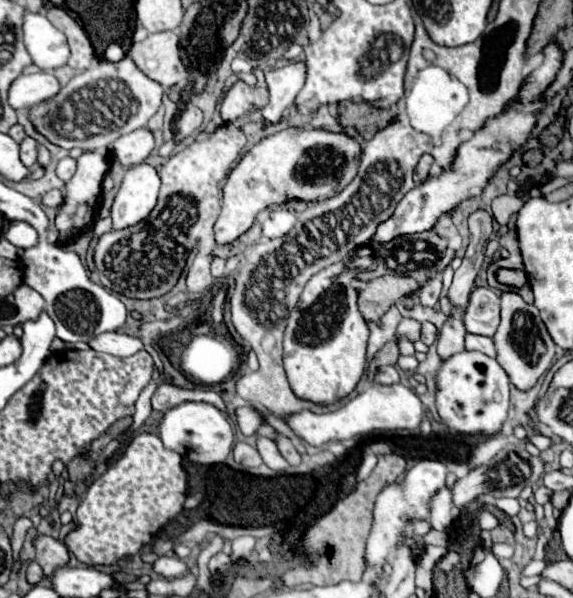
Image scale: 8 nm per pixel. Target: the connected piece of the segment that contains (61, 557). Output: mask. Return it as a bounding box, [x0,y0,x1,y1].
[35,536,69,580]

